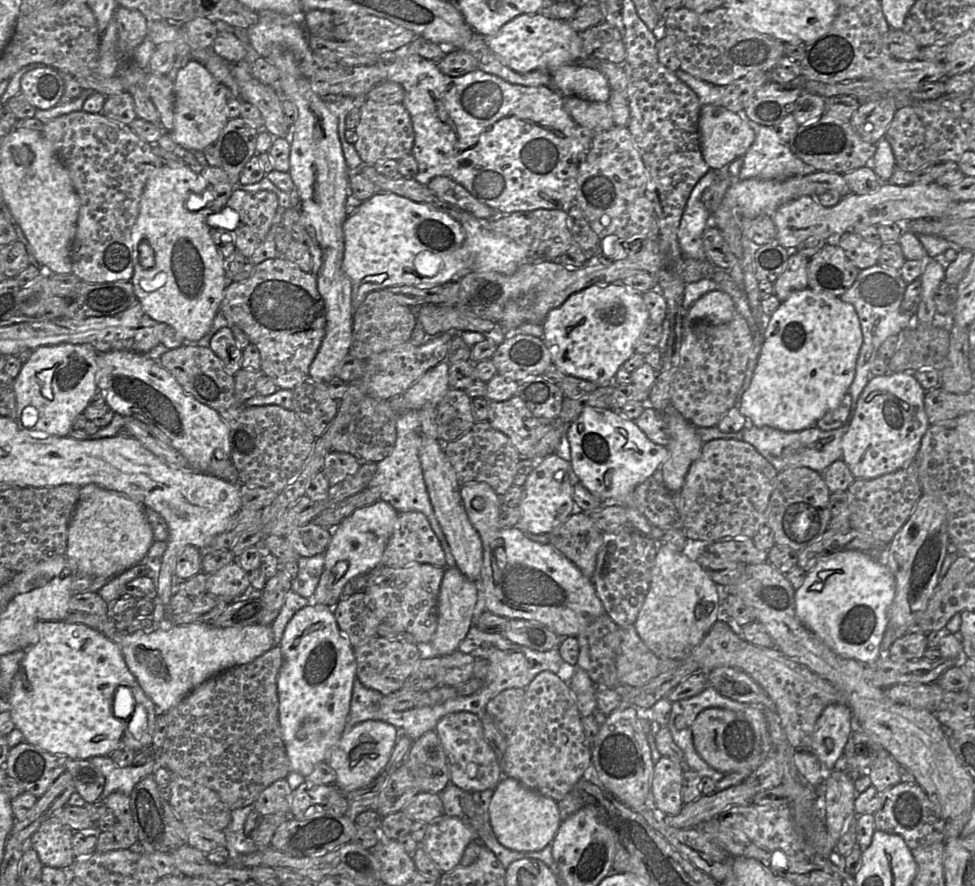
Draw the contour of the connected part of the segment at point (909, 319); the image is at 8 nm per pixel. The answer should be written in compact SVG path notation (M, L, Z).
M879 263L859 271L854 284L840 296L842 301L852 304L859 317L863 343L856 364L856 373L848 393L852 396L851 417L856 409L857 401L871 379L871 367L878 357L878 349L890 335L899 334L910 324L917 324L916 315L912 316L901 307L907 283L900 271Z

